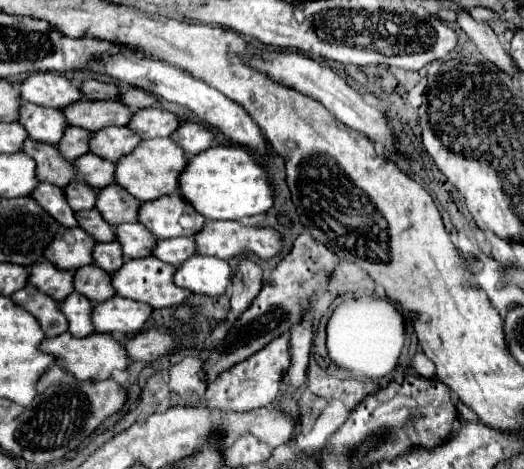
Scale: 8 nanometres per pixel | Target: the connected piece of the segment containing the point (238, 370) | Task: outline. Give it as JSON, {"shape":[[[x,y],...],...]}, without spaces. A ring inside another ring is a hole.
{"shape":[[[280,336],[274,342],[270,342],[266,348],[258,350],[244,362],[238,362],[230,370],[222,372],[216,380],[212,380],[206,388],[204,404],[206,408],[216,408],[222,412],[248,412],[248,410],[270,406],[280,396],[282,376],[288,370],[288,366],[290,366],[288,342],[284,336]]]}

